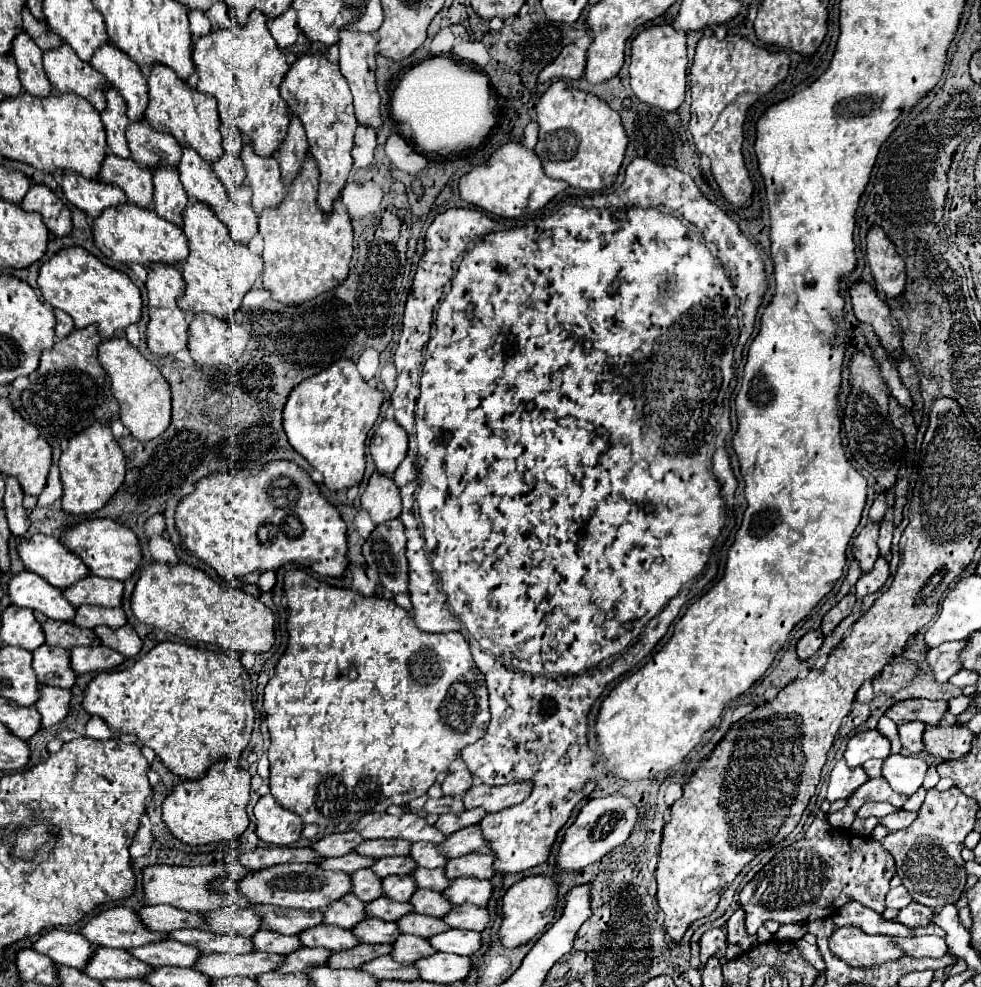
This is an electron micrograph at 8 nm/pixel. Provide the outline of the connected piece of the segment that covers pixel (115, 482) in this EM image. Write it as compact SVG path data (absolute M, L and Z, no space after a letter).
M92 424L82 434L74 436L68 444L68 450L62 452L58 468L64 488L62 510L74 516L98 512L114 496L114 492L118 492L126 474L124 454L118 442L114 440L110 428L104 428L102 424Z

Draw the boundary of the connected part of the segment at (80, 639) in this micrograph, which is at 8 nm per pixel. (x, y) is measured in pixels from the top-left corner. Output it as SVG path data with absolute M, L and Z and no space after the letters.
M46 620L42 624L46 634L46 644L60 646L60 648L74 648L74 646L96 646L96 634L86 628L78 628L72 622L58 622L58 620Z

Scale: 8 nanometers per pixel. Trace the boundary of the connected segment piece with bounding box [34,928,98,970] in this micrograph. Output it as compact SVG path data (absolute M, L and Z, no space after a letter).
M50 930L36 944L34 950L50 956L56 964L66 964L70 968L86 968L86 960L94 954L96 944L90 944L82 934L68 930Z

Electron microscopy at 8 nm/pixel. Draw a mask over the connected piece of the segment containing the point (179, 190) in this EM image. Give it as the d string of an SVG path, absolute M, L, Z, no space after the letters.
M158 168L154 172L152 210L166 222L182 226L182 214L186 204L188 204L188 196L178 180L178 172L172 168Z

